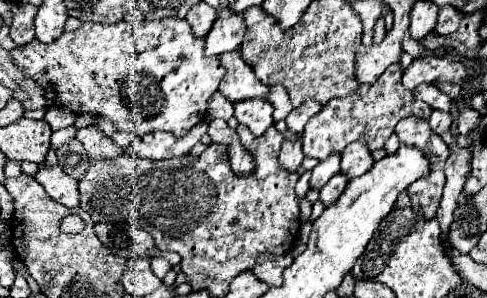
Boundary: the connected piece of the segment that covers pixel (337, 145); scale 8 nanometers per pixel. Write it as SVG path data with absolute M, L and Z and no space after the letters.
M391 64L377 82L361 84L355 94L327 102L303 130L303 154L307 158L325 160L329 154L343 152L343 148L351 142L363 142L369 150L381 150L399 120L407 116L428 119L432 109L423 101L414 102L413 94L401 84L401 74L401 66Z

